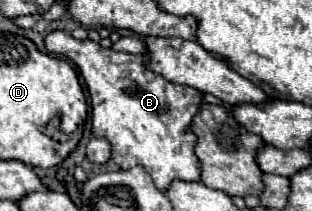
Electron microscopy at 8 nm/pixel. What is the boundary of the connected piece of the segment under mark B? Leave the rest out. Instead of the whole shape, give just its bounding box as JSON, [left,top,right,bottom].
[46,30,204,192]

